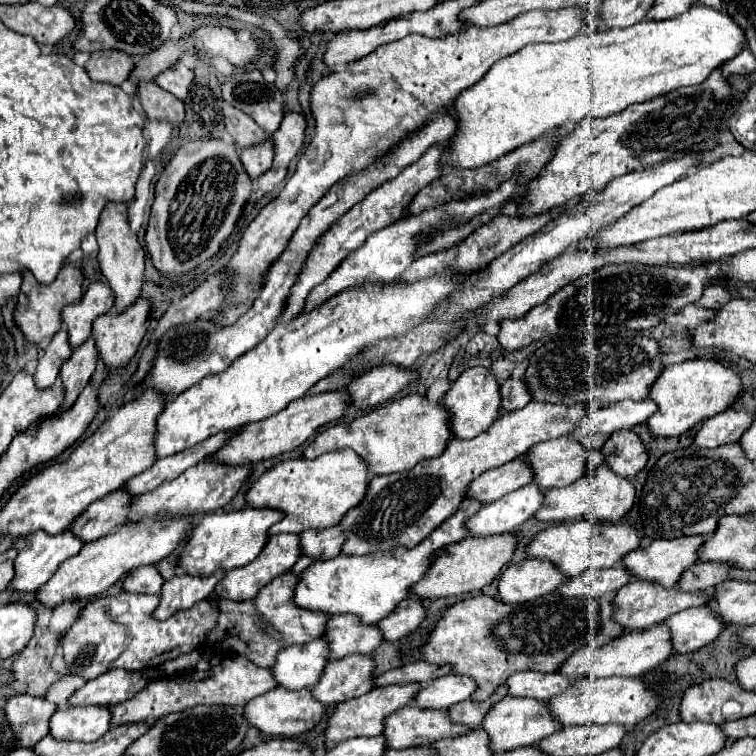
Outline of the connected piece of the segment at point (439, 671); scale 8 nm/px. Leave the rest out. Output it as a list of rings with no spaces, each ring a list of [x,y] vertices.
[[[418,661],[418,663],[408,663],[404,667],[398,667],[398,669],[392,669],[392,671],[386,671],[384,675],[378,675],[374,677],[374,685],[392,685],[392,683],[430,683],[434,681],[436,677],[440,675],[446,675],[450,669],[448,667],[438,667],[438,665],[428,665],[424,661]]]

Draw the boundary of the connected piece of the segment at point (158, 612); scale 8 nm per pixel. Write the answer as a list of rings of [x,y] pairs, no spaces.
[[[216,571],[208,579],[196,579],[190,575],[174,575],[170,581],[164,581],[160,593],[160,605],[154,609],[154,619],[168,619],[180,609],[190,609],[198,601],[204,601],[212,595],[214,585],[224,577],[224,571]]]

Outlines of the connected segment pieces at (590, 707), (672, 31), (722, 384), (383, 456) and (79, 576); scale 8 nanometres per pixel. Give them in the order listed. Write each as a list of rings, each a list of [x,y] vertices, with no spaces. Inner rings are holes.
[[[606,677],[606,679],[578,679],[566,691],[546,701],[550,715],[562,725],[588,725],[588,723],[620,723],[626,729],[634,727],[644,717],[652,715],[658,707],[658,697],[652,695],[642,679],[630,677]]]
[[[692,5],[686,13],[662,19],[640,21],[626,29],[608,29],[596,33],[582,33],[562,43],[536,43],[528,45],[508,59],[500,59],[492,65],[488,75],[480,83],[468,87],[452,103],[456,107],[458,129],[450,139],[448,153],[442,157],[444,165],[452,167],[480,167],[490,163],[534,139],[542,133],[562,127],[568,121],[578,123],[584,117],[604,117],[632,103],[644,103],[668,91],[702,83],[712,69],[738,55],[746,43],[744,31],[730,19],[726,11]]]
[[[692,359],[676,365],[666,365],[650,387],[648,399],[658,405],[658,411],[644,423],[652,437],[676,437],[724,411],[740,393],[742,383],[738,375],[716,361]]]
[[[406,395],[380,405],[350,423],[338,423],[318,433],[316,439],[304,449],[304,457],[316,459],[318,455],[350,447],[364,459],[370,475],[388,475],[408,471],[422,459],[440,455],[450,437],[448,413],[440,407],[440,403],[430,403],[422,395]]]
[[[190,517],[184,519],[144,519],[140,523],[130,523],[116,527],[116,531],[108,533],[106,537],[84,543],[80,555],[66,559],[54,577],[36,591],[36,601],[48,609],[64,603],[76,603],[82,599],[92,599],[104,593],[110,585],[114,585],[122,575],[130,573],[140,565],[152,565],[172,553],[188,535],[190,531]]]

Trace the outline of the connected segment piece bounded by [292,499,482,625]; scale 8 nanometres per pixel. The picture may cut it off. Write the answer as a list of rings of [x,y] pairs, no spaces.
[[[466,499],[460,503],[458,511],[448,517],[428,539],[418,543],[412,549],[396,549],[396,551],[384,551],[384,553],[372,553],[372,555],[338,555],[328,561],[314,561],[308,569],[302,571],[296,587],[294,587],[294,597],[292,601],[296,607],[310,609],[310,611],[320,611],[326,615],[336,615],[336,613],[350,613],[356,615],[362,623],[376,623],[388,613],[394,611],[394,607],[408,597],[410,587],[422,579],[426,573],[432,553],[438,547],[462,541],[466,537],[464,523],[470,515],[474,515],[482,503],[474,499]]]

